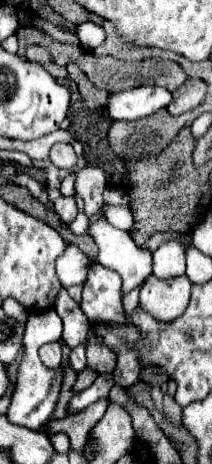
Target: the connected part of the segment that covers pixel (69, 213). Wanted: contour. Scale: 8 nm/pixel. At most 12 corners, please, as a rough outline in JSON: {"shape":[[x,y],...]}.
{"shape":[[59,196],[55,212],[65,224],[77,216],[75,198]]}

